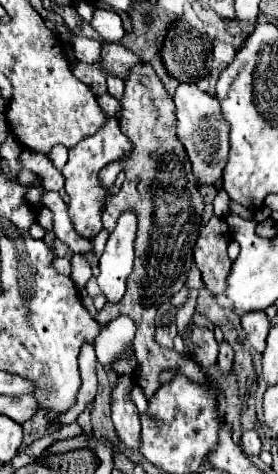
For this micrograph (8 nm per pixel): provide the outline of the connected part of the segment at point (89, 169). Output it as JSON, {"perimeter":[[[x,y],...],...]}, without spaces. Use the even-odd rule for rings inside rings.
{"perimeter":[[[107,118],[105,126],[101,130],[97,130],[97,134],[81,140],[77,146],[73,146],[69,150],[69,162],[63,168],[63,176],[67,178],[65,190],[70,198],[68,203],[69,217],[79,235],[85,238],[94,238],[103,228],[101,226],[101,210],[103,210],[107,192],[101,188],[97,174],[105,164],[123,158],[125,150],[129,150],[129,148],[131,148],[131,144],[123,136],[123,132],[119,130],[117,118]]]}

